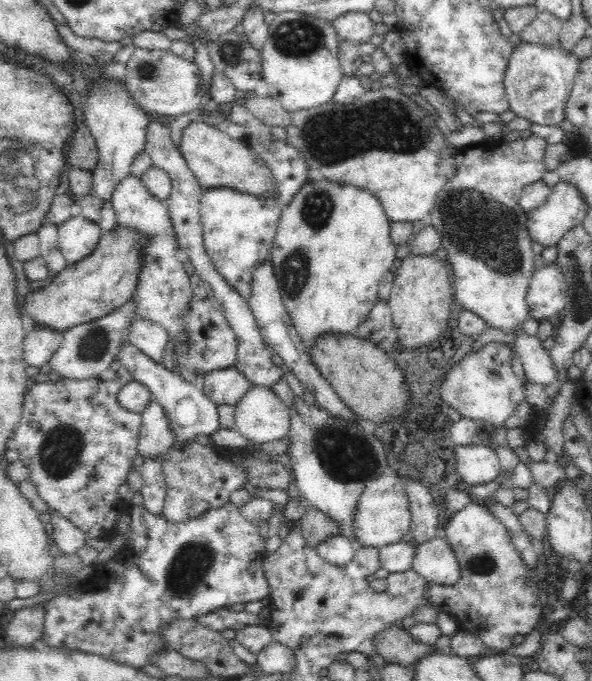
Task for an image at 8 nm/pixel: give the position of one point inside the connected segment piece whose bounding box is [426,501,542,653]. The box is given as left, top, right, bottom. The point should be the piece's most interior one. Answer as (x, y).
(495, 600)

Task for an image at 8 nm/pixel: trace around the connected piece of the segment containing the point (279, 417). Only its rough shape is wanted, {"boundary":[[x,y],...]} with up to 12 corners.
{"boundary":[[253,387],[235,404],[235,430],[253,442],[290,432],[290,408]]}

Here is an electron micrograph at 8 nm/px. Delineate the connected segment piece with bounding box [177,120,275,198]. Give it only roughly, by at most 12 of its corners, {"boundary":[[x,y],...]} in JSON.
{"boundary":[[202,121],[177,149],[204,190],[275,196],[244,141]]}

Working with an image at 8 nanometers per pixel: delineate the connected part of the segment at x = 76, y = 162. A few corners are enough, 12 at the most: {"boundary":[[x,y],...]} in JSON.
{"boundary":[[83,121],[66,149],[74,168],[94,170],[99,154],[95,138]]}

